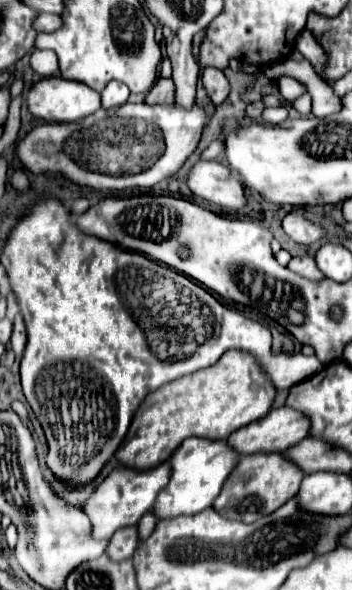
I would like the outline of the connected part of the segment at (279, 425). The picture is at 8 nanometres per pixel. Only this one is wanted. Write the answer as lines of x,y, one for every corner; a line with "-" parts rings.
289,407
271,409
263,419
237,429
229,439
229,447
239,455
247,453
283,453
307,437
309,419

